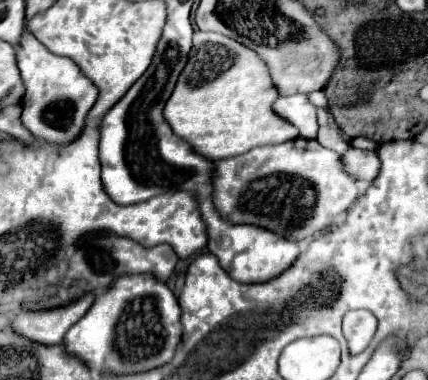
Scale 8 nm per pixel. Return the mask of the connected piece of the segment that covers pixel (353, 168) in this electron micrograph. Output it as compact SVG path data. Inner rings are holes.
M351 146L347 154L343 154L341 158L343 158L343 168L357 180L371 182L379 172L379 156L375 150L367 152Z

